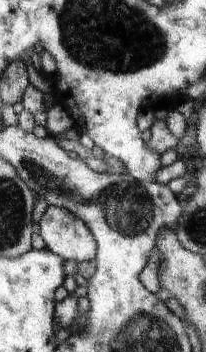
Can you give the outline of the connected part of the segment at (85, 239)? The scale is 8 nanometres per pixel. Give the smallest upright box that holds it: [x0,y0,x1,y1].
[36,206,97,263]

